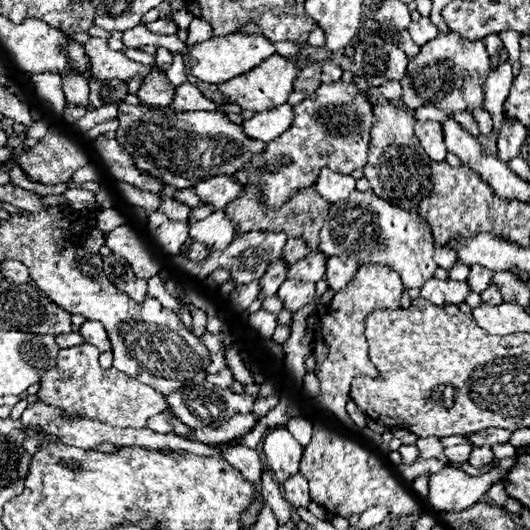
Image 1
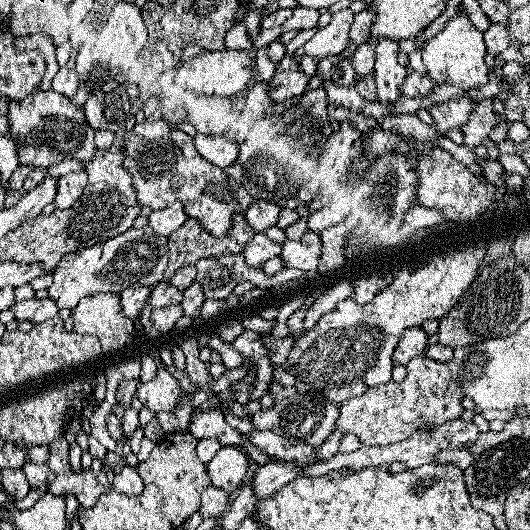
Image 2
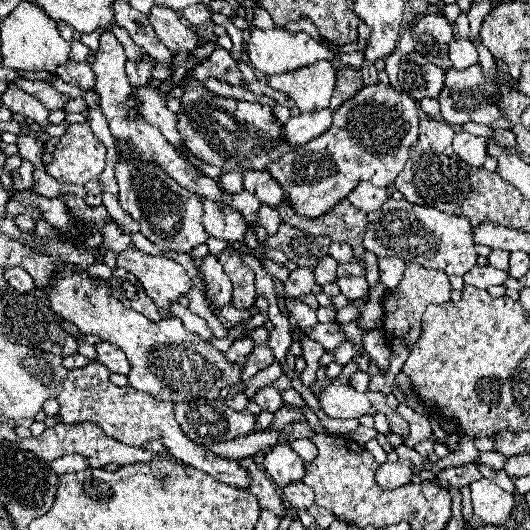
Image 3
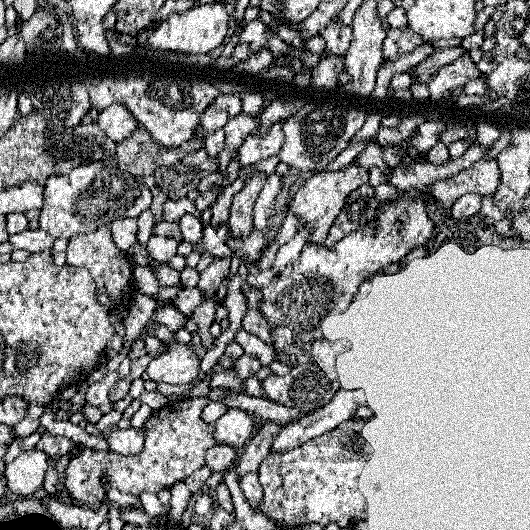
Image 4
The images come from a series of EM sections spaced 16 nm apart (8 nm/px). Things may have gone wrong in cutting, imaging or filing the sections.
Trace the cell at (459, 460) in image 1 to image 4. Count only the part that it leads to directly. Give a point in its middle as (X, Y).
(28, 427)

